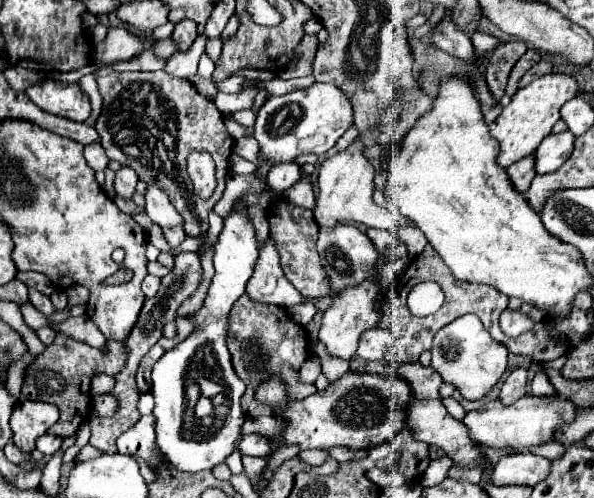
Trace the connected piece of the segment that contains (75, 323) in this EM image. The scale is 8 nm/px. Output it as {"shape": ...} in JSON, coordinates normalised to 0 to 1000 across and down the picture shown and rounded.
{"shape":[[[138,633],[138,637],[118,637],[114,645],[88,653],[88,661],[91,665],[104,661],[118,677],[135,681],[135,685],[162,697],[162,701],[178,701],[178,677],[168,669],[168,661],[145,633]]]}

